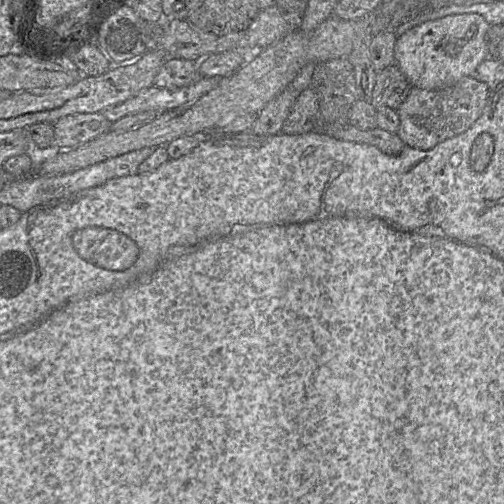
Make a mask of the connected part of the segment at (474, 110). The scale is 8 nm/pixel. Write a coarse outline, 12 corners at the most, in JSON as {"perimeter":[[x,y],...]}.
{"perimeter":[[471,76],[412,87],[398,107],[403,143],[427,150],[479,118],[489,86]]}

